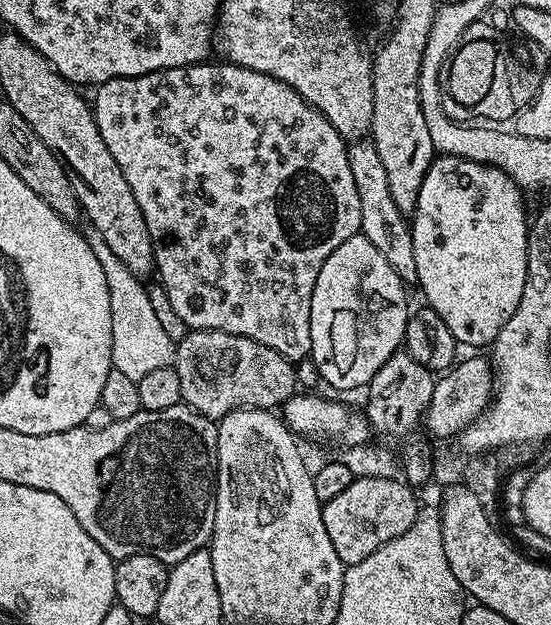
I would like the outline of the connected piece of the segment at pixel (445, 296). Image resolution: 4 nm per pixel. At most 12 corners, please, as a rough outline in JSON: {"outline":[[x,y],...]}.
{"outline":[[434,157],[411,215],[416,285],[492,347],[527,280],[523,191]]}

